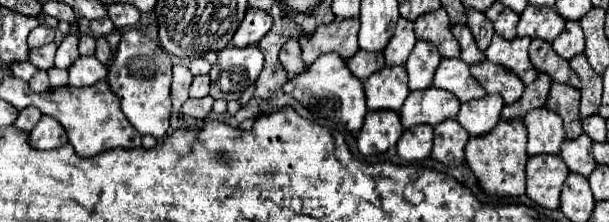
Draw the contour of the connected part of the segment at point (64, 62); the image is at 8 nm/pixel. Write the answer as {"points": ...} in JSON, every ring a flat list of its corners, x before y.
{"points":[[71,26,71,32,63,38,63,42,57,48,57,56,55,56,55,66,57,68,65,68,67,70,79,58,77,40,79,40,79,28,77,26]]}

